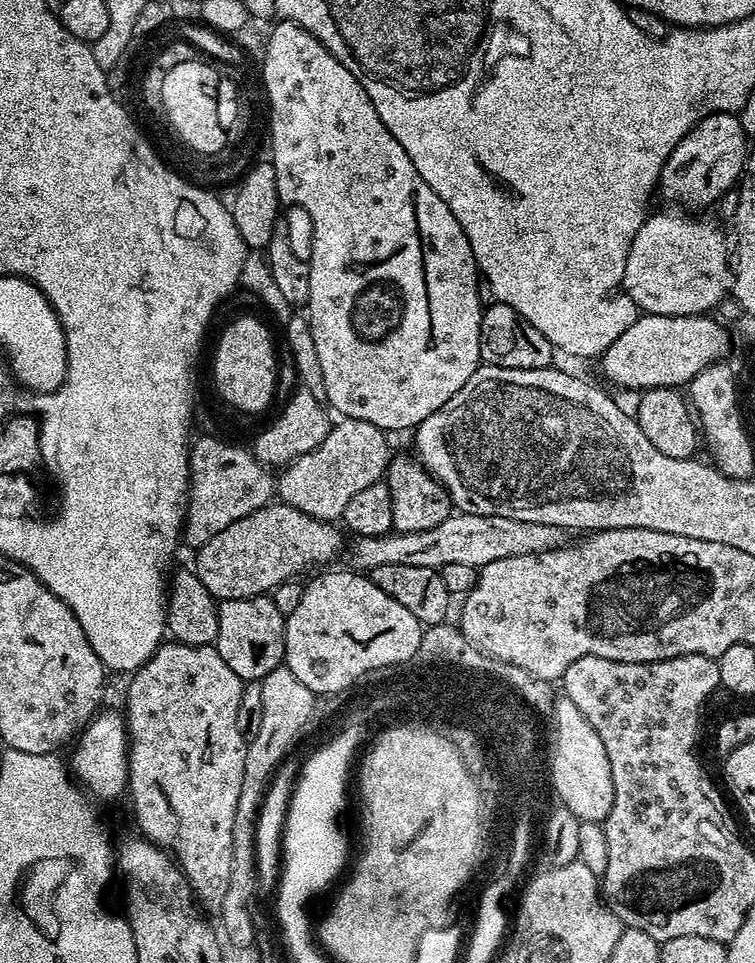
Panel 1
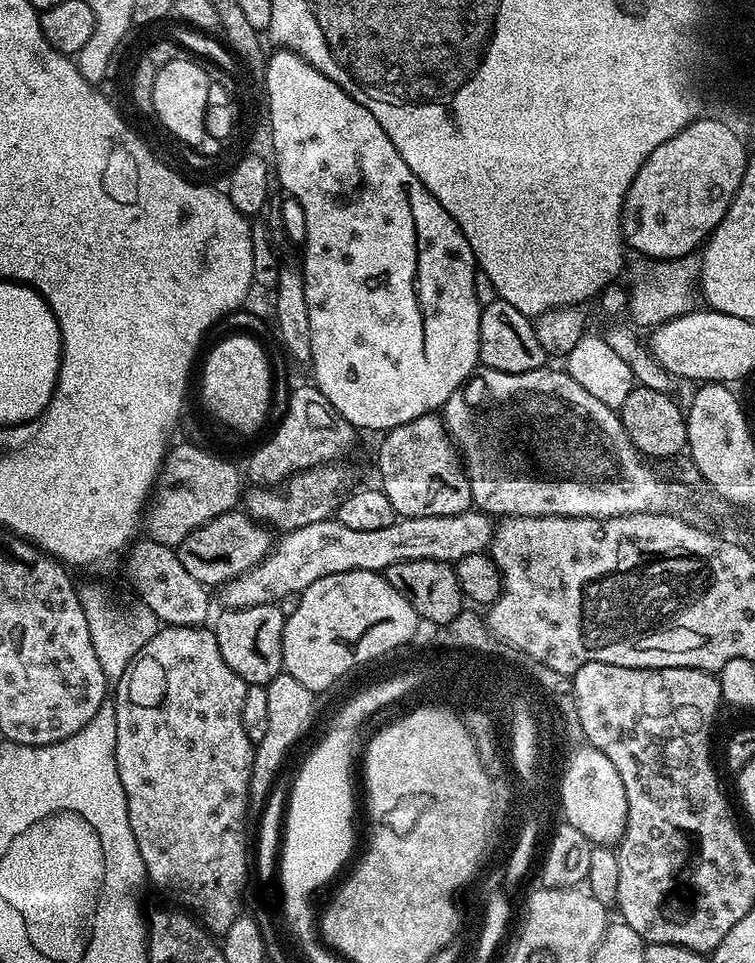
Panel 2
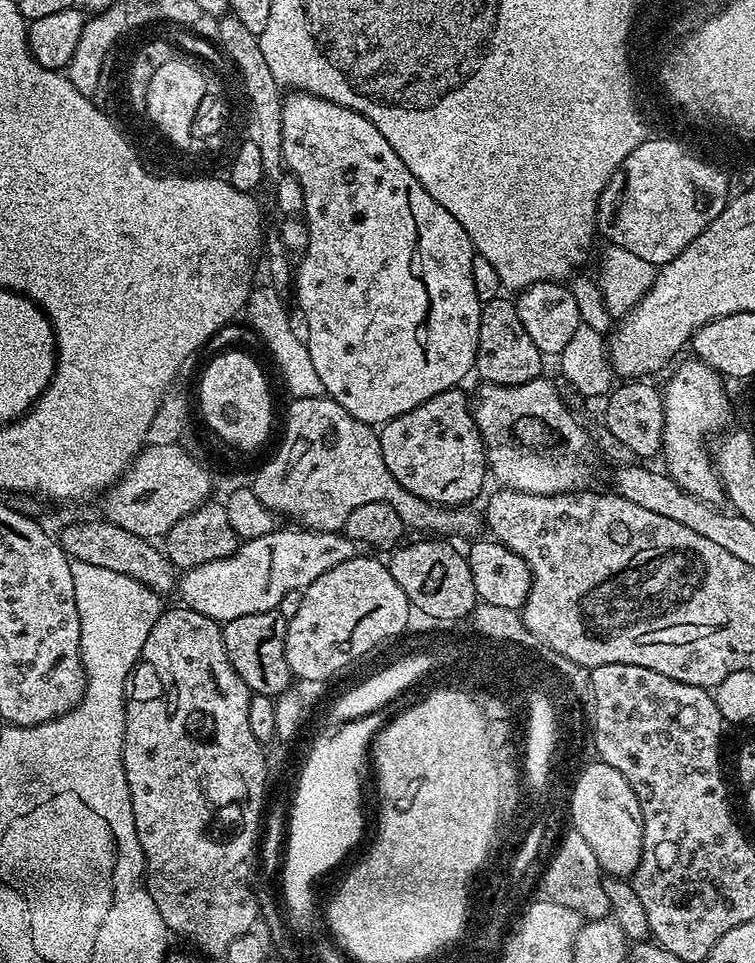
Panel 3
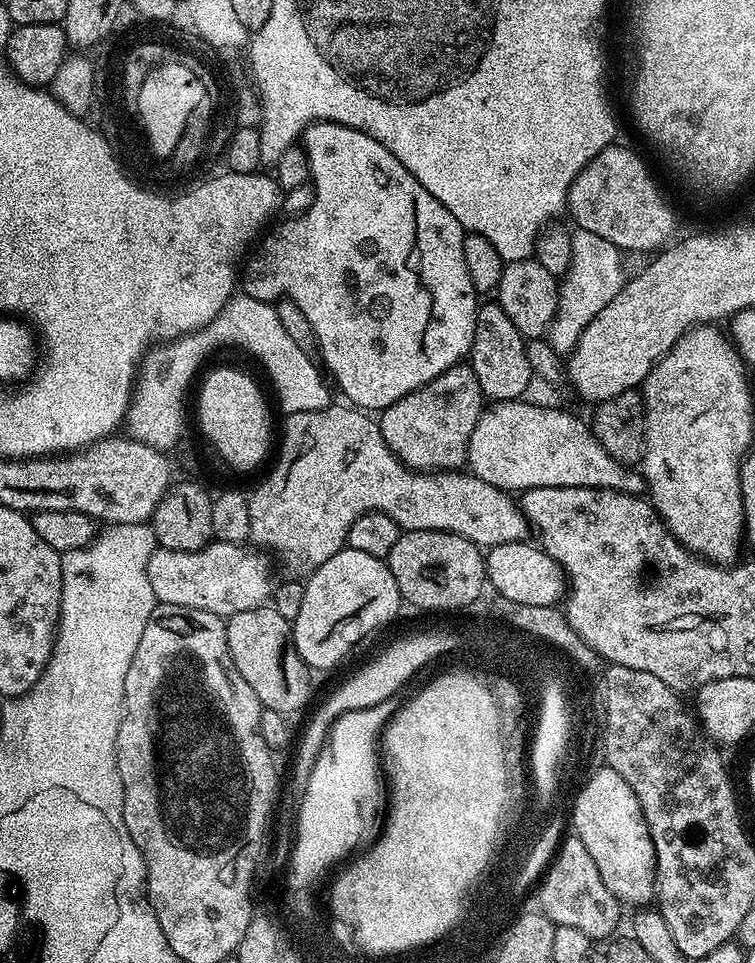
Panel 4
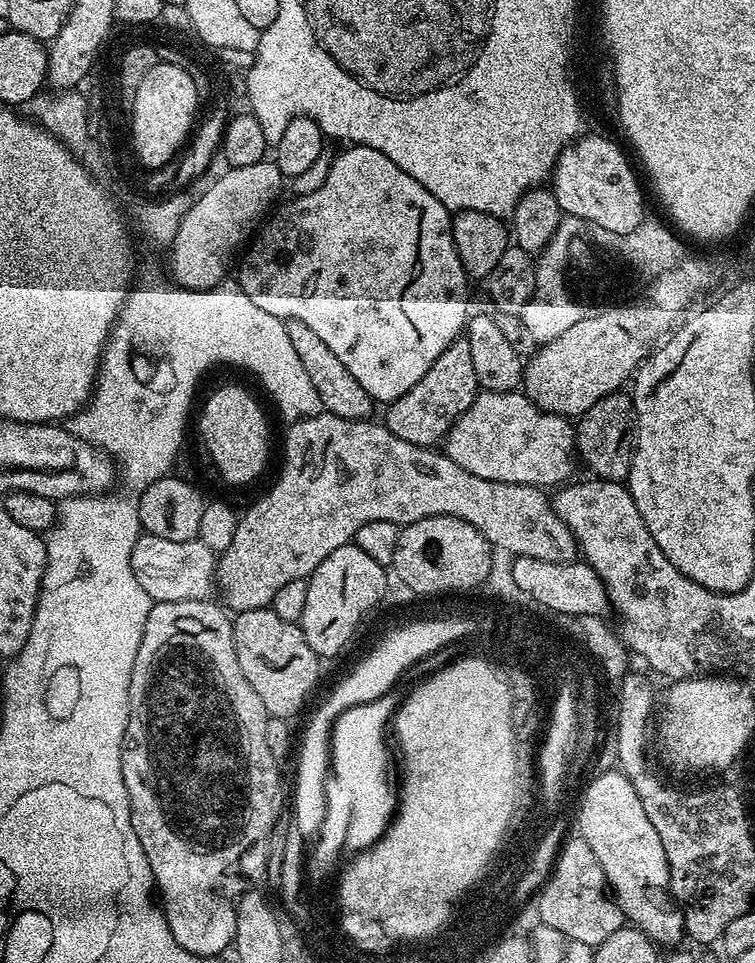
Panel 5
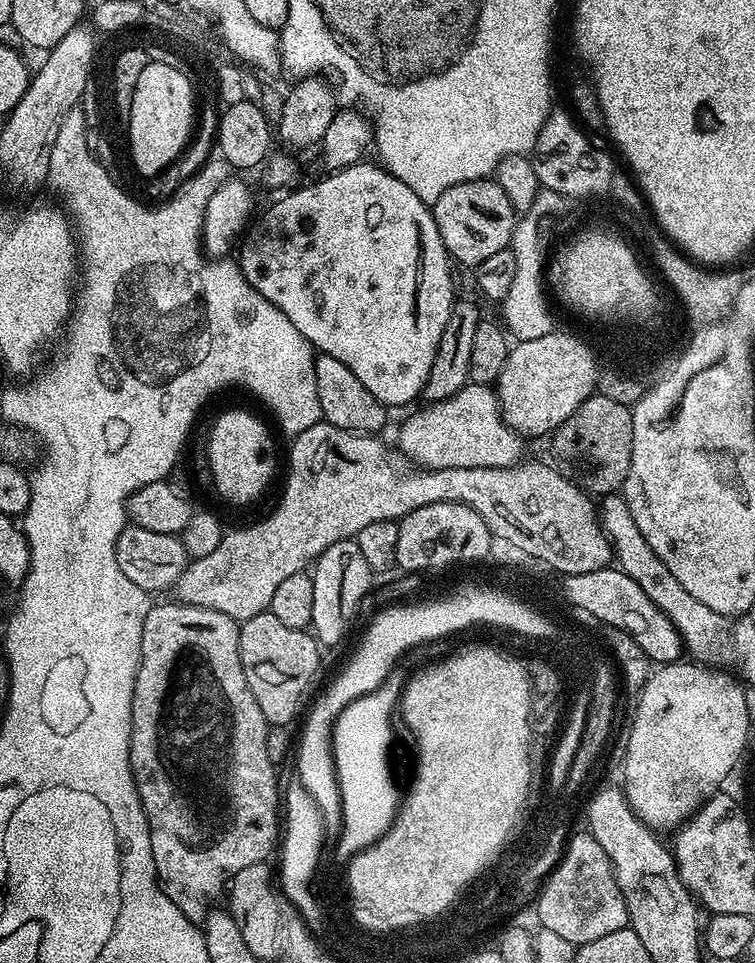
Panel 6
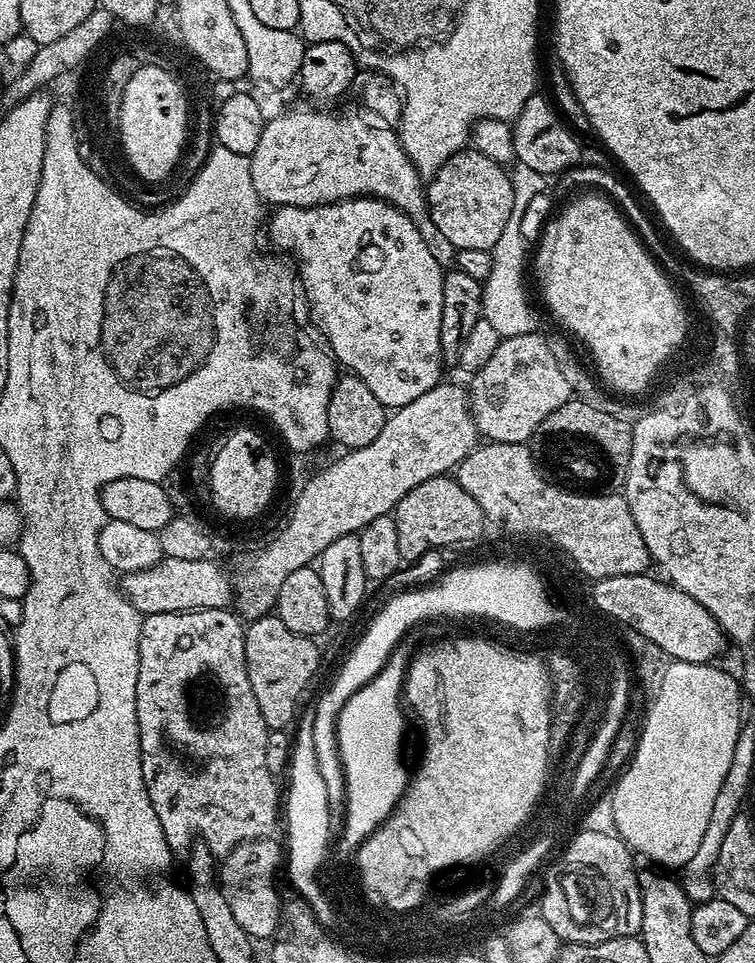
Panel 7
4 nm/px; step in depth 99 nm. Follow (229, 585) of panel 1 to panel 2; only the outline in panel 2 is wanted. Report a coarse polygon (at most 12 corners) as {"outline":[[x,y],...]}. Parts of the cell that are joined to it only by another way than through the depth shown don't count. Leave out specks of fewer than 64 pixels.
{"outline":[[243,510],[182,541],[191,577],[223,586],[258,566],[273,533]]}

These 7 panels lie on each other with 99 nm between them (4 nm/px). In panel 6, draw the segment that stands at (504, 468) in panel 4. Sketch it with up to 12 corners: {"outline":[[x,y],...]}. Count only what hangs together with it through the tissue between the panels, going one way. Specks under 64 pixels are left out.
{"outline":[[486,384],[400,428],[413,465],[509,468],[525,441]]}

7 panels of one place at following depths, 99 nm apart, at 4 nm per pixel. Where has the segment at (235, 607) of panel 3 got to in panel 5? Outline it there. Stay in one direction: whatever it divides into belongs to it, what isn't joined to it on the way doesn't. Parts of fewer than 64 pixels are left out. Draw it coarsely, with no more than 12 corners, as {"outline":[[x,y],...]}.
{"outline":[[144,534],[132,551],[153,602],[207,600],[217,553]]}

